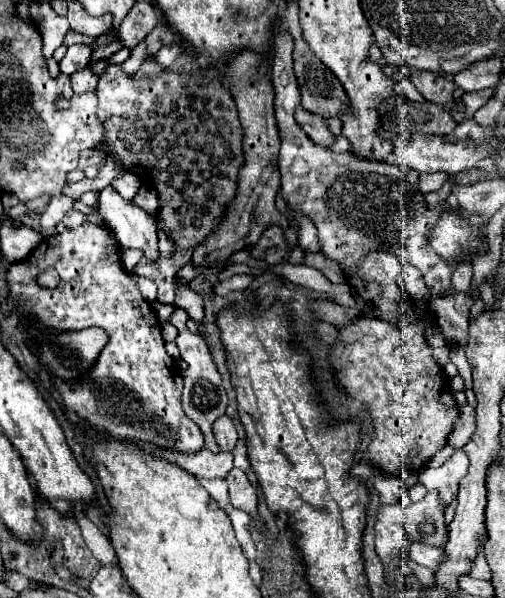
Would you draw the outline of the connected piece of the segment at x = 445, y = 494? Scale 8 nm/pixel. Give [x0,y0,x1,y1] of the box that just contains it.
[419,448,469,508]

